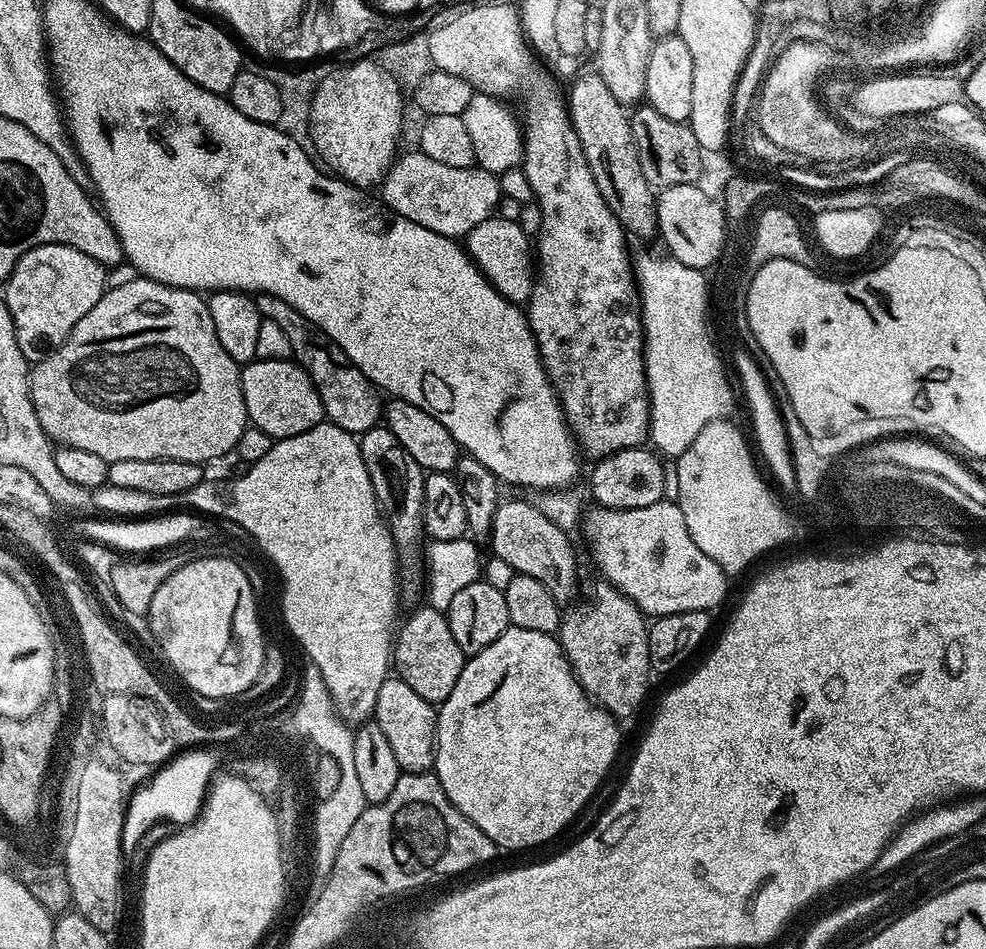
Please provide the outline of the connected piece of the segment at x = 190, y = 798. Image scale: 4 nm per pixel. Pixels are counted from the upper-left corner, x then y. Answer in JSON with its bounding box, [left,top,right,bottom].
[120,746,219,857]

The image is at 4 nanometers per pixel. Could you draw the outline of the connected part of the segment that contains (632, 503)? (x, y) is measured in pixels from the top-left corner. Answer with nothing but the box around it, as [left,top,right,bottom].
[588,447,670,510]

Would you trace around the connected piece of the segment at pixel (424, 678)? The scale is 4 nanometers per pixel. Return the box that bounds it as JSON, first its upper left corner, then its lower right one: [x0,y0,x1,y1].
[394,606,466,706]

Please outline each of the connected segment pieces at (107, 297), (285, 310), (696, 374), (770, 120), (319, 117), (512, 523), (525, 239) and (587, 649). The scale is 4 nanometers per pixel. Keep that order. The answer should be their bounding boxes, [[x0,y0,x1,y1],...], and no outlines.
[[30,279,249,466],[255,294,382,434],[634,255,732,458],[758,41,873,165],[308,61,404,190],[491,499,580,606],[466,214,536,305],[558,583,654,718]]

